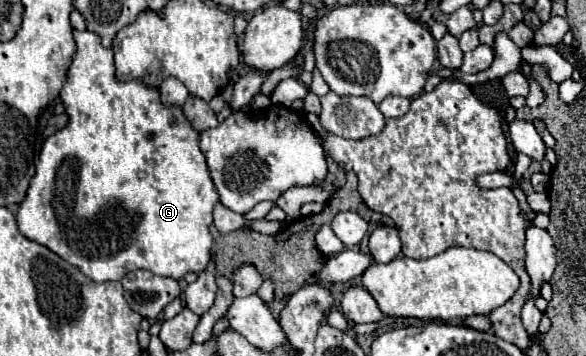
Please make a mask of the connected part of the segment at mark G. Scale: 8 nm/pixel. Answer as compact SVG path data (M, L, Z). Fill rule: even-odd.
M73 30L73 40L77 46L77 52L73 56L73 62L67 70L67 82L61 88L61 100L69 114L69 124L45 140L41 154L37 158L37 172L31 180L31 186L27 190L25 200L19 204L17 210L17 226L23 236L29 240L47 246L51 252L67 260L69 264L77 266L85 276L89 276L95 282L119 282L127 272L133 270L149 270L157 276L169 276L173 280L181 280L187 272L203 272L211 258L211 246L213 238L209 234L209 226L213 224L213 208L219 202L219 194L215 190L213 180L209 178L209 170L205 164L205 156L201 154L197 146L197 130L189 126L185 114L177 106L165 106L159 98L159 90L153 90L145 86L143 82L117 82L115 80L115 66L113 66L113 50L101 46L101 38L95 32L89 30Z

